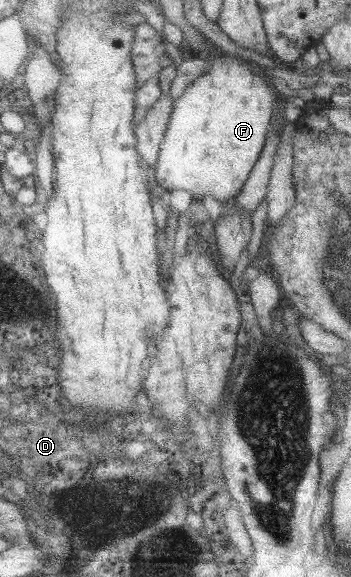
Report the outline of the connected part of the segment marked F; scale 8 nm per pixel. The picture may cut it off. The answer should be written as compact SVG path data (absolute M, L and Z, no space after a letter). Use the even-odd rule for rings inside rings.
M214 47L207 59L212 62L207 74L195 80L175 102L160 159L155 166L155 175L159 189L188 190L197 200L203 200L211 194L224 204L241 190L266 144L267 127L273 110L271 100L277 99L277 95L273 88L269 90L265 84L267 76L253 73L256 67L253 62L241 60Z

